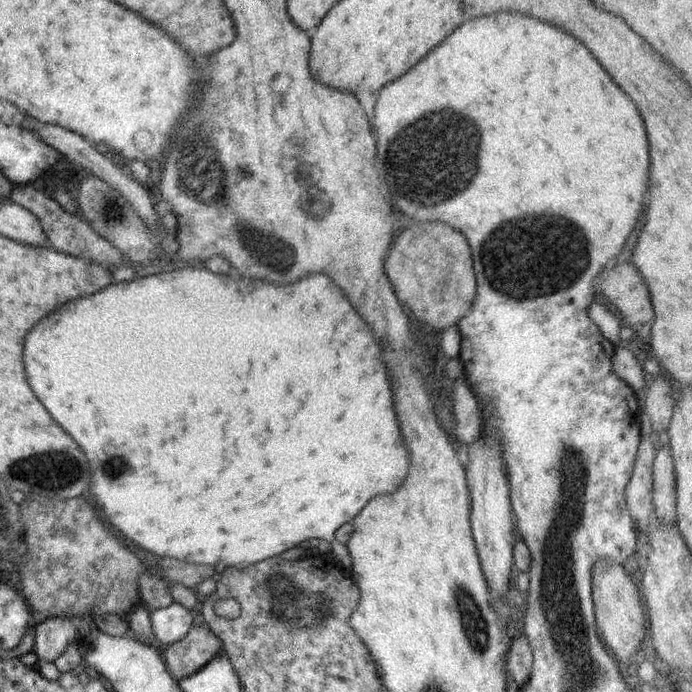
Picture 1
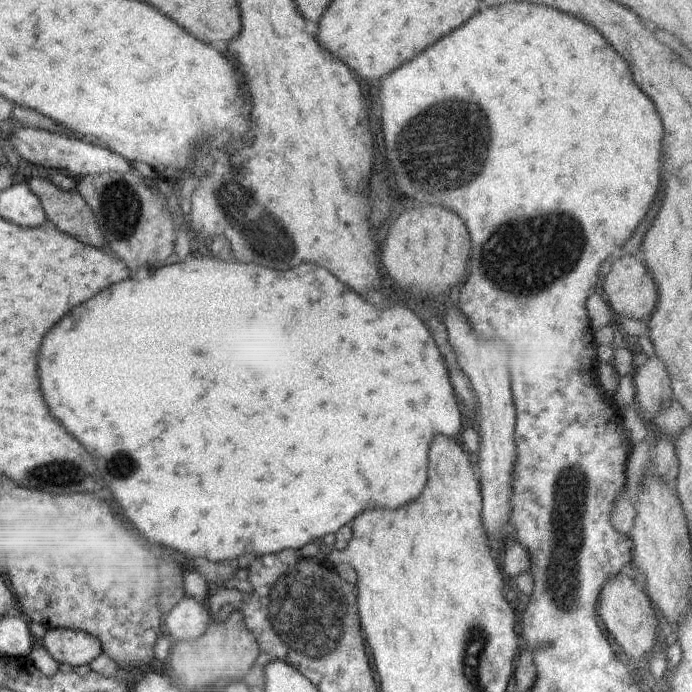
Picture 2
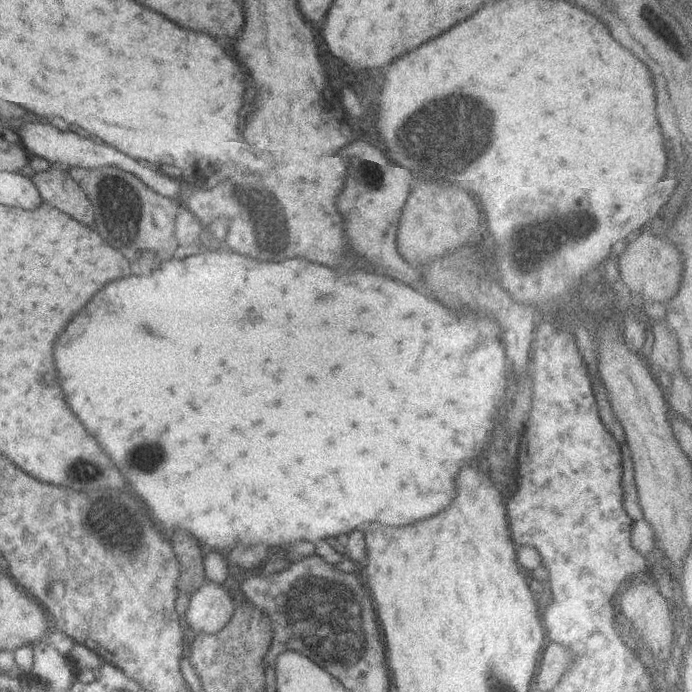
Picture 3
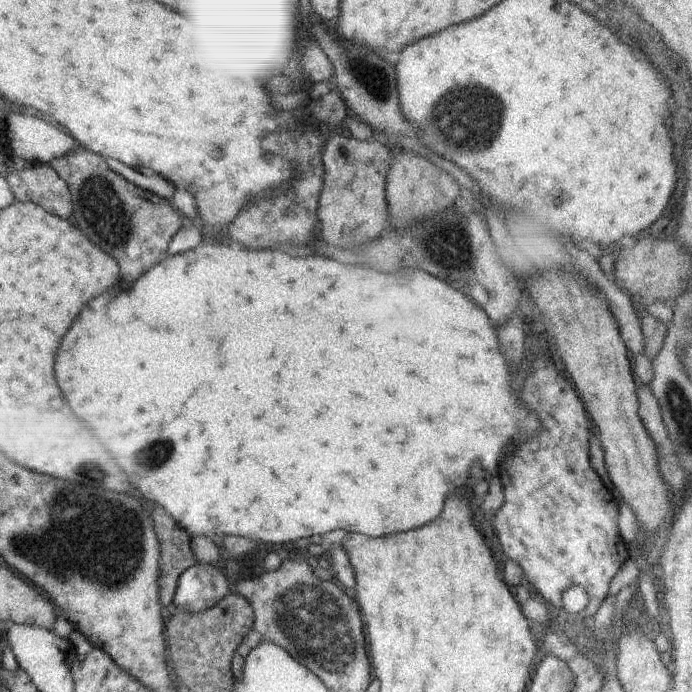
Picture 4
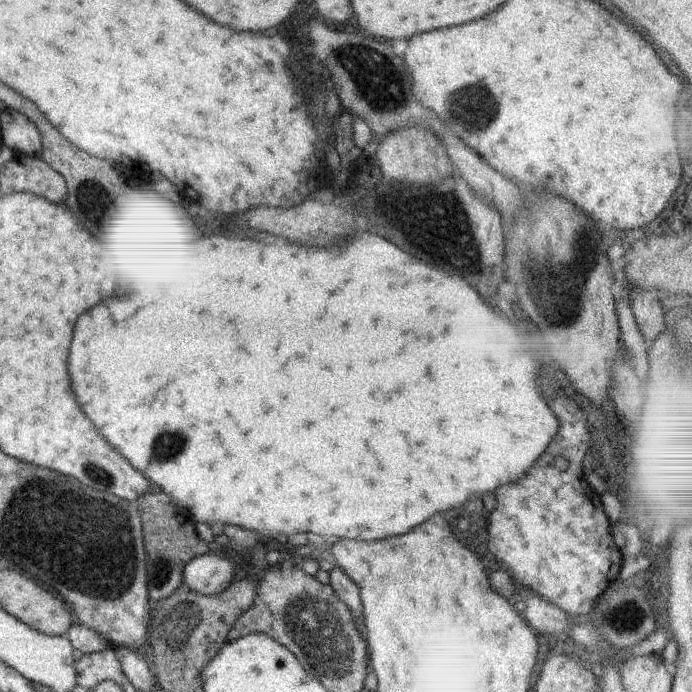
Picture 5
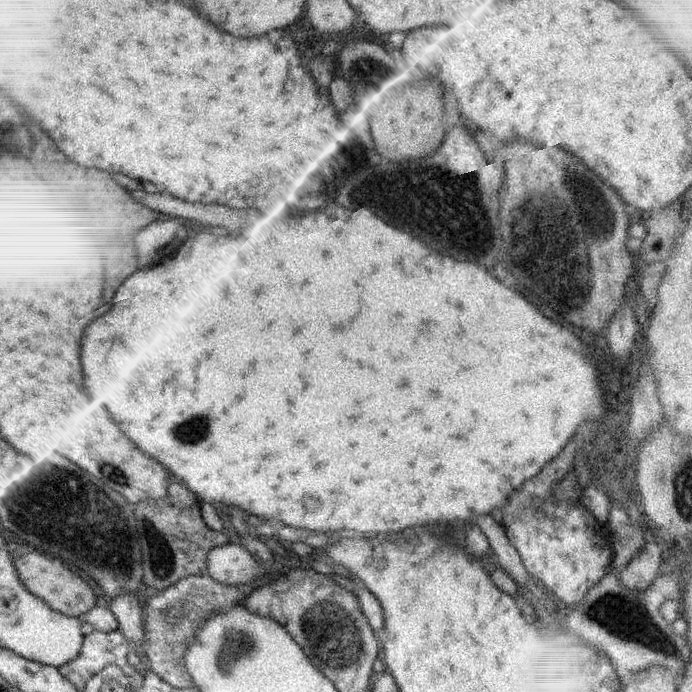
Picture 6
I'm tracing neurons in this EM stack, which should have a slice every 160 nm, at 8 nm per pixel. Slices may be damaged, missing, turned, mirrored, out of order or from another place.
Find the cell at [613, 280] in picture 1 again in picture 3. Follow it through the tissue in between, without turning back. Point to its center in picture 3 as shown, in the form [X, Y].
[651, 269]

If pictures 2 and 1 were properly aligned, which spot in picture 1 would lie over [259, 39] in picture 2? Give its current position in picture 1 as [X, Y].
[264, 44]

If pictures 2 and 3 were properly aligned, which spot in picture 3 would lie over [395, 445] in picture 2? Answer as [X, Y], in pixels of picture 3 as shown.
[410, 443]

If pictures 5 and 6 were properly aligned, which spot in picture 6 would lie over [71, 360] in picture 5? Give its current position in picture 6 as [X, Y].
[70, 363]

